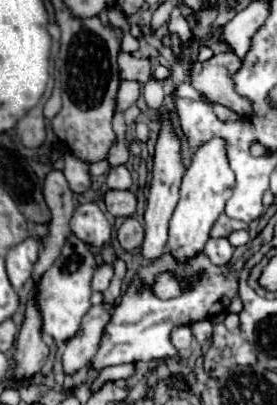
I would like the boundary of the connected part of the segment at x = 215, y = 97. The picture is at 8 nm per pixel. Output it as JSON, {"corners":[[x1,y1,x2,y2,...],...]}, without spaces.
{"corners":[[226,51,220,59,208,59,208,61,194,61,190,63,190,85,200,91,208,101,220,103,236,113,250,113,250,103,242,97,238,97,232,89,230,73,234,73,240,67,238,57,232,51]]}

